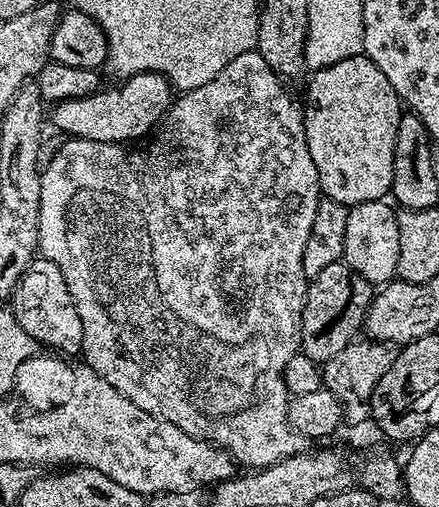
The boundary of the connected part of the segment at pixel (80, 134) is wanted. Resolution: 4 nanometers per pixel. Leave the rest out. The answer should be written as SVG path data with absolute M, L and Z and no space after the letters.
M143 72L129 76L121 88L112 88L109 92L98 90L93 96L84 96L80 100L67 100L55 105L50 112L50 124L65 135L94 142L110 141L123 143L149 132L168 112L174 99L174 89L165 76L156 72Z

